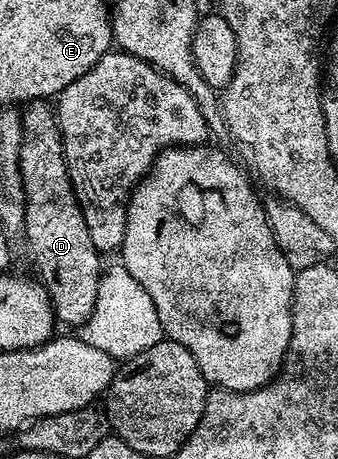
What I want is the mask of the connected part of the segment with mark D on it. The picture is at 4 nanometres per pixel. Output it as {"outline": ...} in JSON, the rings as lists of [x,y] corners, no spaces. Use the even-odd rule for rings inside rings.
{"outline":[[[34,100],[24,105],[21,112],[19,170],[25,191],[23,237],[29,243],[39,283],[49,295],[56,319],[62,325],[83,326],[87,318],[91,318],[91,310],[95,310],[103,275],[103,256],[97,251],[95,242],[91,242],[81,203],[73,189],[57,113],[52,103]]]}

